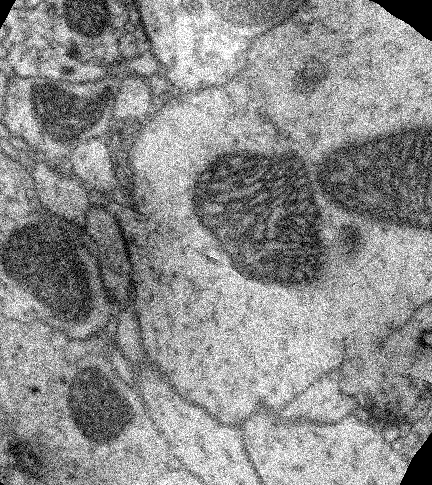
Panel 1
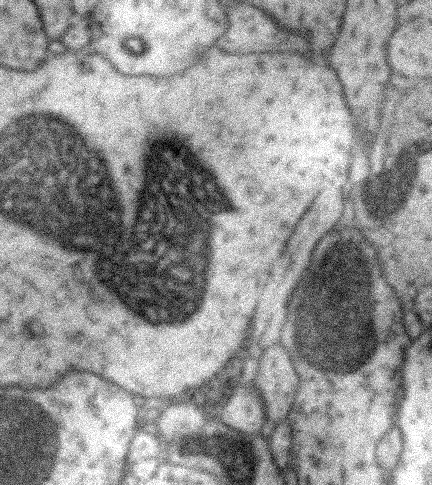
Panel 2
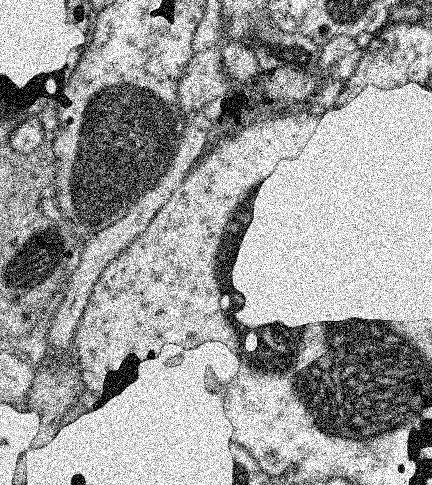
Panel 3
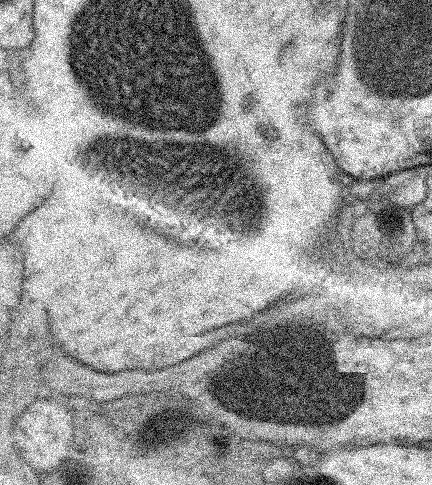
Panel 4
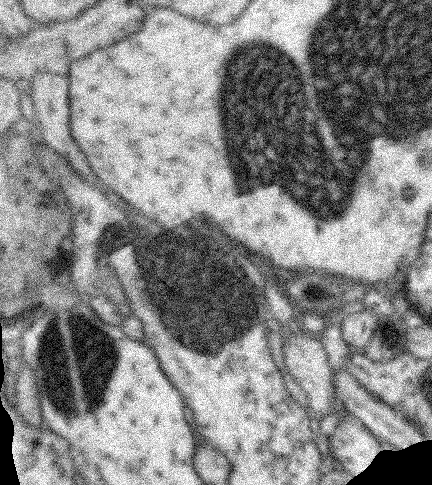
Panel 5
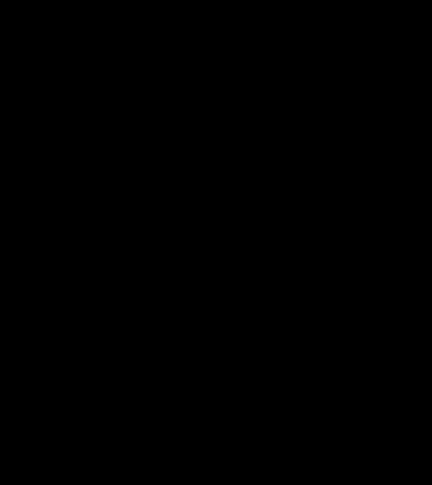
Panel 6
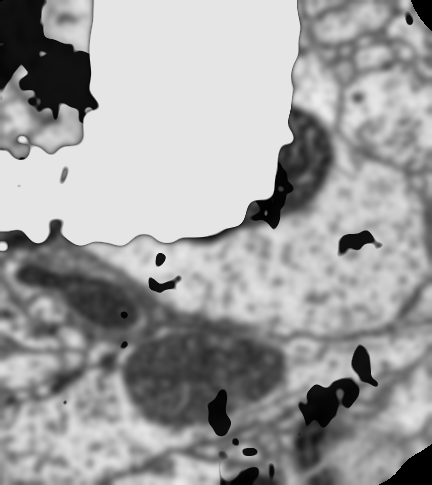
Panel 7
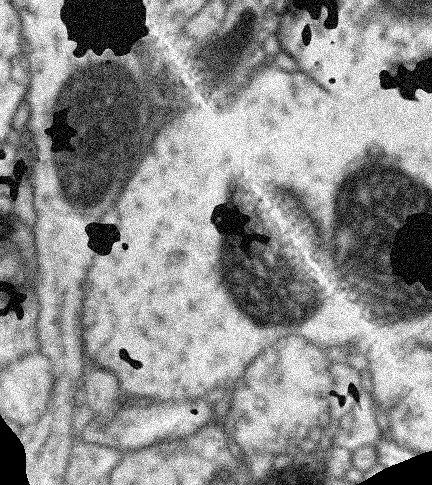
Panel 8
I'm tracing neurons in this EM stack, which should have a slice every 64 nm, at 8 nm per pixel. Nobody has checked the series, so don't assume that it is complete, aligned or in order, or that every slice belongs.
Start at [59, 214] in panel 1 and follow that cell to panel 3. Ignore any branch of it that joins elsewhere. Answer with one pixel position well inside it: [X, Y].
[201, 82]

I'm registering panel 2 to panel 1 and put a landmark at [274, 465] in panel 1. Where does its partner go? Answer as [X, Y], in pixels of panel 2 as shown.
[322, 13]

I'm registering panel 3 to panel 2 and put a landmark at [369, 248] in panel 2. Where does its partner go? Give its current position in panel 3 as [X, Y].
[68, 199]

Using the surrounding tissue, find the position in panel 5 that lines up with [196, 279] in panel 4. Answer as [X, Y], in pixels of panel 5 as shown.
[206, 193]

